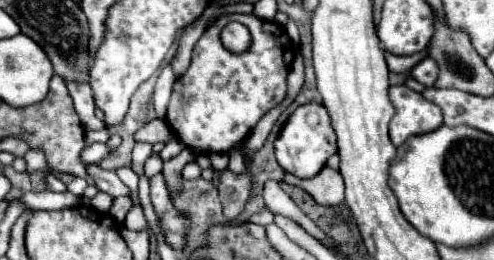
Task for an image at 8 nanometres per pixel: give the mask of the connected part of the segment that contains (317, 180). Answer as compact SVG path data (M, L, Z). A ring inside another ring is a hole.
M324 166L320 174L310 180L300 180L292 174L284 174L284 182L304 188L322 206L334 206L344 200L344 180L340 172L332 170L330 166Z

